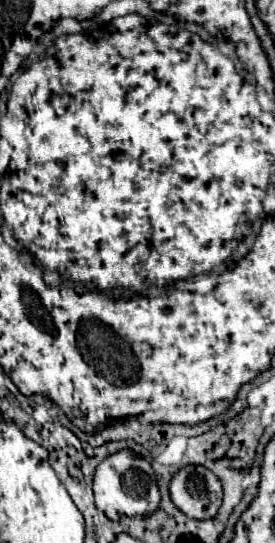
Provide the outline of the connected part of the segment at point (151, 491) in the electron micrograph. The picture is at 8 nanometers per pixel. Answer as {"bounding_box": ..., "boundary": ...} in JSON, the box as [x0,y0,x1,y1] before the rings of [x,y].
{"bounding_box":[93,450,161,520],"boundary":[[[131,450],[115,452],[97,466],[93,492],[95,492],[95,506],[109,520],[119,520],[121,516],[149,516],[157,512],[161,500],[151,464]]]}

